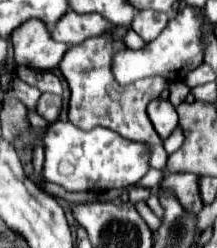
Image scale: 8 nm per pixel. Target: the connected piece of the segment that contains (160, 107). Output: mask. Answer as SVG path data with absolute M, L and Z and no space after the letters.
M151 100L147 106L147 114L161 140L169 138L169 134L177 128L177 112L169 100Z

